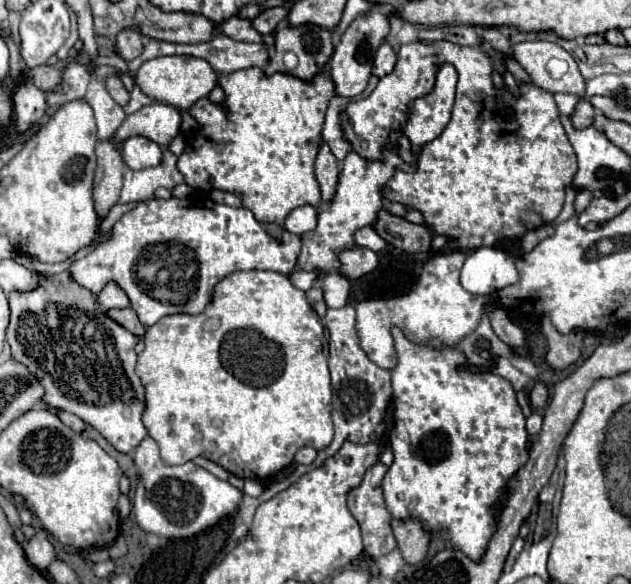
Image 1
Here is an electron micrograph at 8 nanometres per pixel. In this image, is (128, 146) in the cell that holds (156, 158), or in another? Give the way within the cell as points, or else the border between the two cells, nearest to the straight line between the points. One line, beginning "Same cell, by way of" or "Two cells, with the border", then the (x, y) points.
Same cell, by way of (137, 145)

